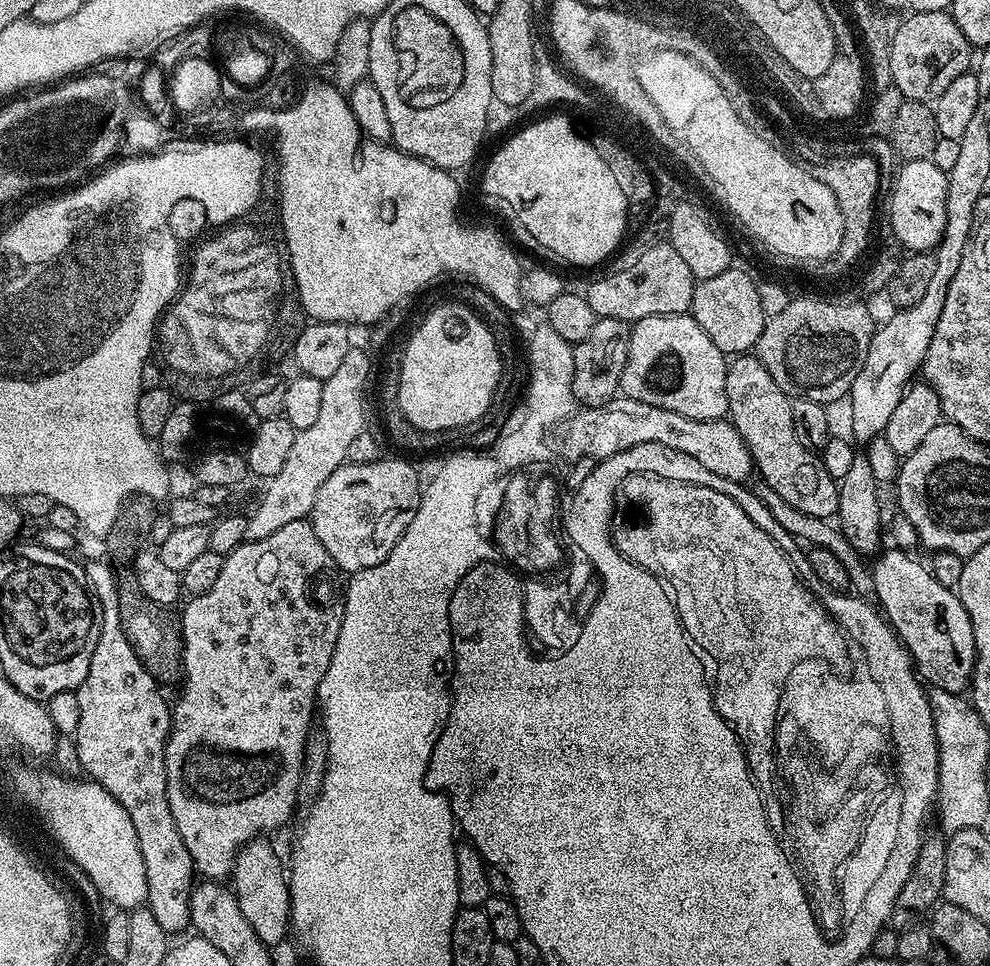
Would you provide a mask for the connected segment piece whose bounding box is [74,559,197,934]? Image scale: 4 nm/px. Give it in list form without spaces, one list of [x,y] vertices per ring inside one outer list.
[[[107,559],[104,560],[92,560],[84,564],[86,578],[92,583],[100,603],[100,633],[98,646],[94,646],[94,658],[90,658],[90,670],[86,670],[86,678],[75,691],[79,717],[74,743],[84,772],[101,784],[111,796],[118,798],[126,814],[130,814],[130,822],[134,822],[134,830],[138,834],[138,850],[142,850],[142,862],[146,862],[146,906],[154,914],[154,922],[158,922],[164,932],[175,934],[189,927],[194,887],[192,876],[197,875],[197,870],[192,864],[190,852],[182,842],[182,834],[178,834],[178,826],[174,826],[166,794],[164,747],[172,729],[172,710],[169,701],[164,701],[160,693],[163,692],[161,685],[145,670],[130,642],[126,642],[126,634],[122,634],[122,622],[118,614],[118,576],[112,573],[113,565]]]

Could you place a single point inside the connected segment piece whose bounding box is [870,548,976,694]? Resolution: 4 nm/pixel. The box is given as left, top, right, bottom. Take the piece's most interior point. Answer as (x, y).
(930, 620)

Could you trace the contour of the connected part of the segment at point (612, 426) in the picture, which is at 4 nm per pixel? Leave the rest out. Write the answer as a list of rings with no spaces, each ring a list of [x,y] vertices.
[[[617,398],[601,408],[581,407],[568,417],[563,428],[558,452],[565,460],[591,458],[599,462],[630,450],[630,446],[642,446],[642,442],[663,442],[673,450],[682,450],[698,458],[706,470],[714,470],[714,474],[722,474],[722,478],[744,482],[754,472],[752,455],[746,442],[742,442],[738,430],[727,419],[695,420],[646,402]]]

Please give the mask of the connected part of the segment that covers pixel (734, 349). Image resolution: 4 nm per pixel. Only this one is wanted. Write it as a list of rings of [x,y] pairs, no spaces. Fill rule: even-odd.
[[[739,266],[722,270],[722,274],[714,274],[714,278],[699,281],[694,290],[690,315],[696,319],[698,326],[702,326],[702,330],[706,330],[706,338],[710,338],[720,352],[732,358],[755,349],[766,319],[762,298],[758,298],[757,281]]]

